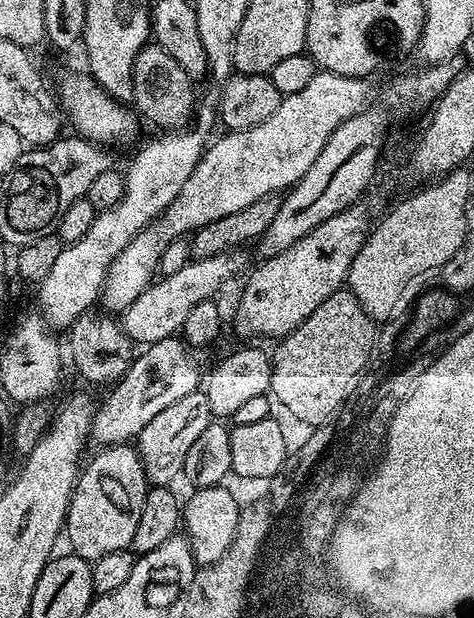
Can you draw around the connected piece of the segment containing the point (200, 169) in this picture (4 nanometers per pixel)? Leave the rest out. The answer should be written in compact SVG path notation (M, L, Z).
M317 70L304 90L281 99L278 110L274 110L266 122L258 122L258 126L237 132L225 131L225 136L217 140L215 137L205 147L194 174L186 178L186 186L182 186L178 198L174 198L162 215L144 227L128 243L126 250L114 258L101 292L103 309L120 314L132 305L134 299L148 289L157 275L163 251L175 240L195 233L196 229L210 222L218 222L218 218L226 218L226 214L246 210L246 206L258 202L258 198L275 196L294 187L302 174L314 166L314 158L322 154L322 146L326 146L330 134L334 134L342 122L369 107L372 88L368 83L359 76Z

